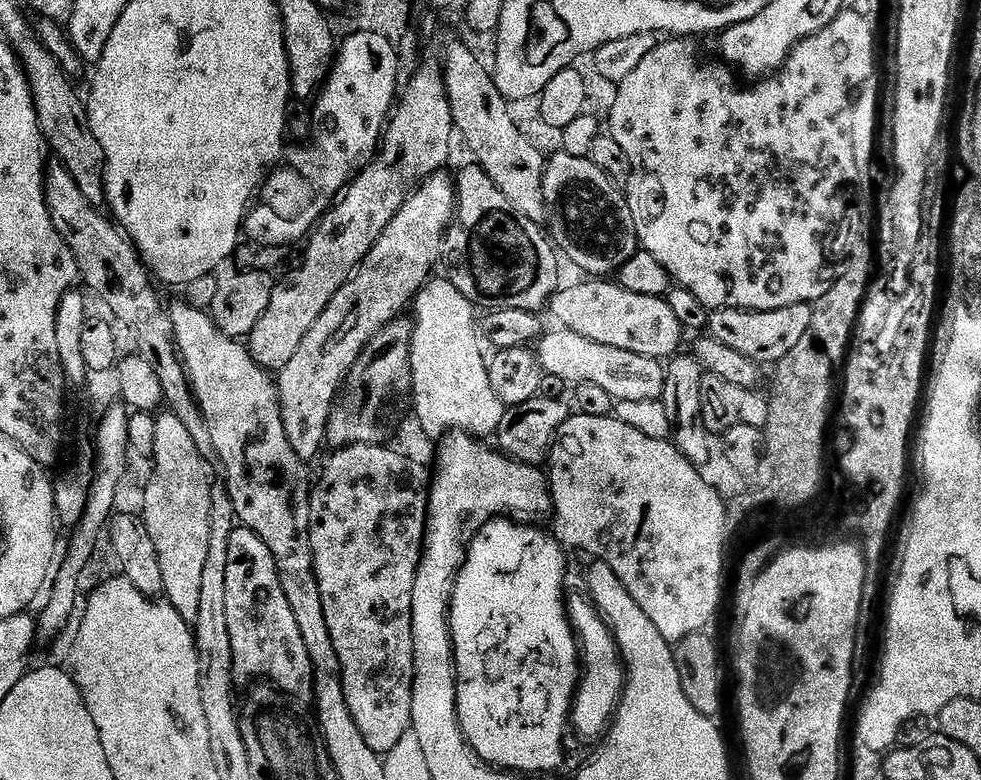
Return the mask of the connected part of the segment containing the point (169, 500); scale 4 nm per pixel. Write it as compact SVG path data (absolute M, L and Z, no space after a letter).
M163 411L156 416L154 426L154 466L150 478L144 484L144 500L141 520L146 522L146 530L153 539L154 548L161 563L163 595L165 601L181 614L184 621L194 624L199 609L199 591L202 590L202 571L206 566L207 551L210 550L210 511L213 497L214 481L210 470L209 459L202 455L194 438L187 433L176 415L170 411Z

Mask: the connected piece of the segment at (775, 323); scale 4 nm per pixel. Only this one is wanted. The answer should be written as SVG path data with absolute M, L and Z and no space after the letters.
M795 303L781 310L762 312L742 311L740 308L721 308L709 313L706 328L724 346L736 350L757 364L777 361L791 353L798 342L807 339L813 322L812 304Z

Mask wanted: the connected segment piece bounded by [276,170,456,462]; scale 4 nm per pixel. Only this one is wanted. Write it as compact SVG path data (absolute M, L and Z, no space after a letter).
M441 170L433 176L427 176L424 183L408 197L402 210L394 214L390 226L382 230L378 242L374 242L370 254L366 254L351 280L346 282L346 286L342 286L342 290L338 290L338 294L334 294L334 298L330 298L330 306L322 310L322 318L318 318L318 322L310 326L310 331L307 332L306 338L302 338L294 358L290 358L290 362L286 362L286 366L280 368L276 390L280 393L282 426L286 426L286 438L290 438L290 446L294 446L300 460L311 462L316 455L321 455L320 447L325 447L328 439L328 419L350 370L364 353L365 346L390 321L397 319L407 304L409 307L415 301L416 295L433 275L432 267L441 259L442 240L456 210L456 181L446 173L447 171Z

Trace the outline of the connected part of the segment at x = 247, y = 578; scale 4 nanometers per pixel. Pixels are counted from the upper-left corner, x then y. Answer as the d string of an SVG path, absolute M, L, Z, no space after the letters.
M243 526L237 527L236 531L230 534L230 550L226 558L226 626L230 626L232 675L237 685L247 685L263 678L290 696L312 696L310 653L306 651L306 642L302 642L302 630L298 630L294 610L290 610L290 602L286 602L274 558L270 550L266 550L266 542L262 542L258 534Z

